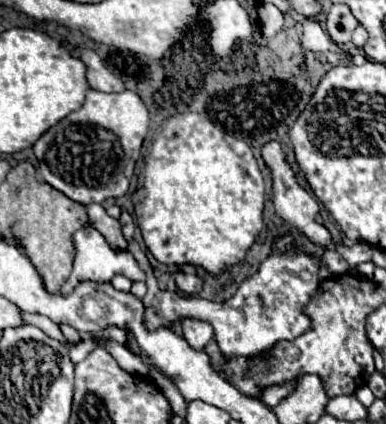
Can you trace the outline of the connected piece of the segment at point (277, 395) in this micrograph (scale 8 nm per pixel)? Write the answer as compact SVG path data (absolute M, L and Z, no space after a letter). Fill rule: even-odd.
M285 382L283 386L271 386L271 388L265 388L261 400L263 400L267 406L275 406L281 398L285 398L287 394L293 392L295 384L297 384L297 382Z

